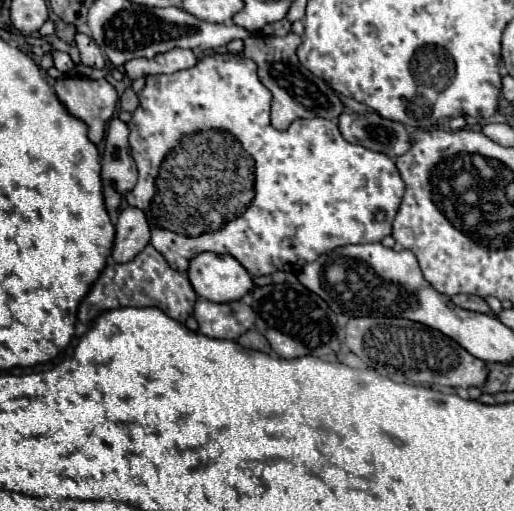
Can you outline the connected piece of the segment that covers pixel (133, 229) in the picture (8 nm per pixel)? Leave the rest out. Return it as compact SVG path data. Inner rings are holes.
M126 207L116 223L116 241L112 249L112 257L118 263L126 263L134 259L150 241L150 225L146 223L146 215L138 207Z

